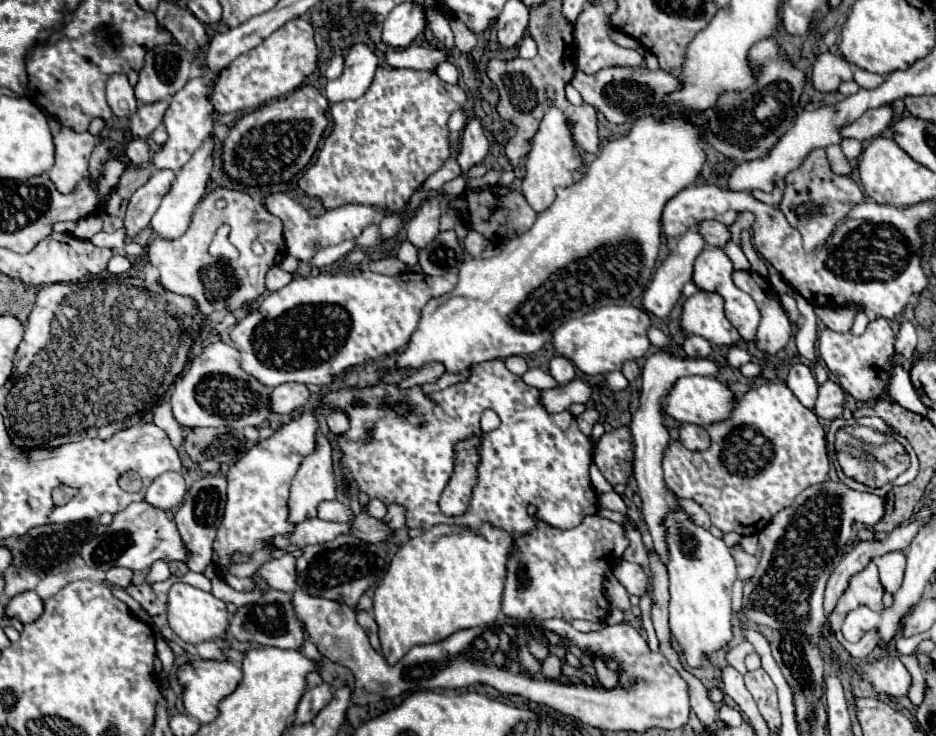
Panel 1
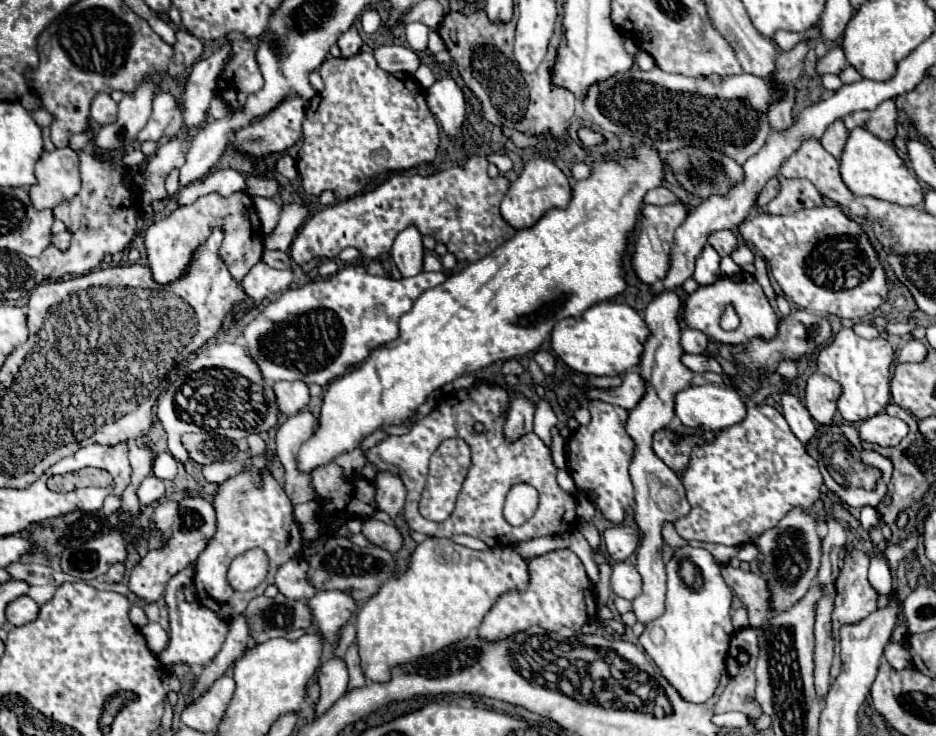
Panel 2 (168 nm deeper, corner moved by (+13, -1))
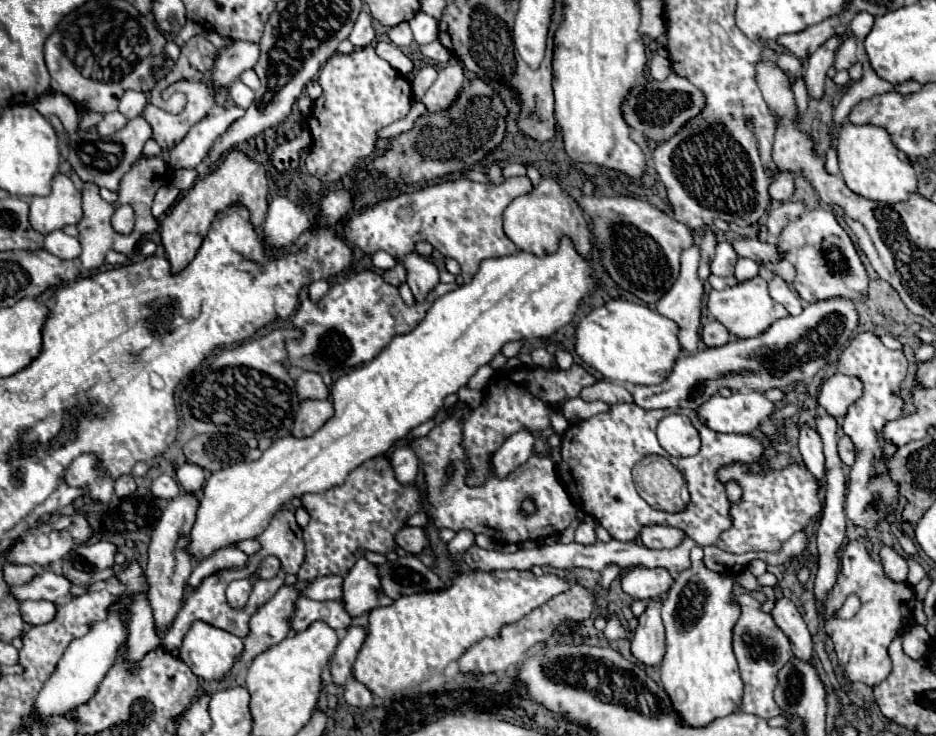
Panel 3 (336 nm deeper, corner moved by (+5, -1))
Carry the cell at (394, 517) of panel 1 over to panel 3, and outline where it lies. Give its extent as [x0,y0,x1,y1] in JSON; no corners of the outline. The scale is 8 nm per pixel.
[392,442,418,484]

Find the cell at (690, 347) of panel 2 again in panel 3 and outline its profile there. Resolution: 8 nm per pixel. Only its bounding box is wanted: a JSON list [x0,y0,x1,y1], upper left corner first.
[702,320,730,346]

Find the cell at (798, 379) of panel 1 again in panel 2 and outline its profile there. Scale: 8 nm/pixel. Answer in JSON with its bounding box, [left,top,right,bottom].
[782,390,816,444]

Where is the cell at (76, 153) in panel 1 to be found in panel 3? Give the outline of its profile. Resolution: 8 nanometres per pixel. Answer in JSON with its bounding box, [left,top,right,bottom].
[30,174,82,236]

